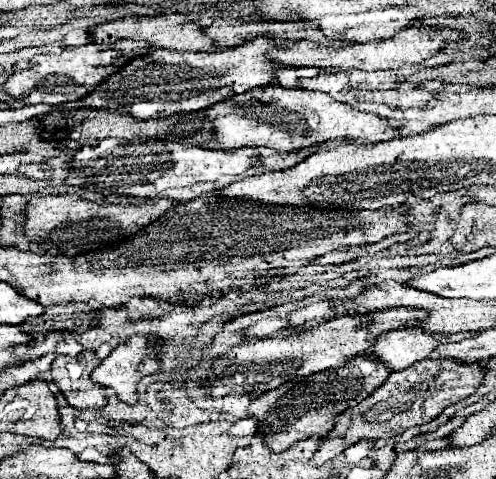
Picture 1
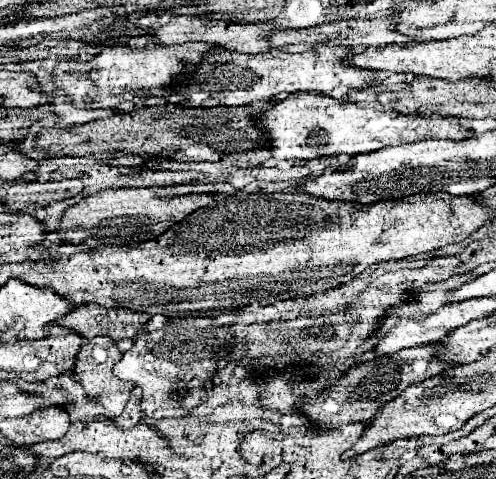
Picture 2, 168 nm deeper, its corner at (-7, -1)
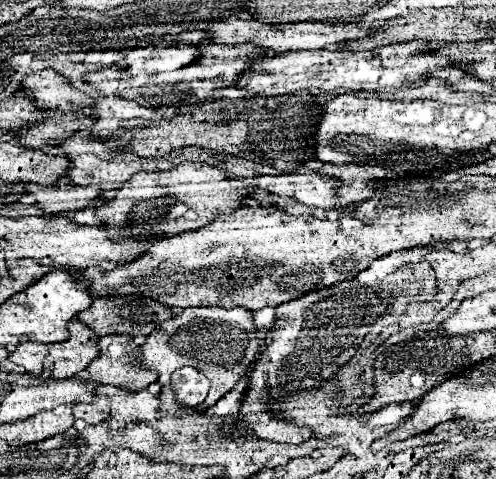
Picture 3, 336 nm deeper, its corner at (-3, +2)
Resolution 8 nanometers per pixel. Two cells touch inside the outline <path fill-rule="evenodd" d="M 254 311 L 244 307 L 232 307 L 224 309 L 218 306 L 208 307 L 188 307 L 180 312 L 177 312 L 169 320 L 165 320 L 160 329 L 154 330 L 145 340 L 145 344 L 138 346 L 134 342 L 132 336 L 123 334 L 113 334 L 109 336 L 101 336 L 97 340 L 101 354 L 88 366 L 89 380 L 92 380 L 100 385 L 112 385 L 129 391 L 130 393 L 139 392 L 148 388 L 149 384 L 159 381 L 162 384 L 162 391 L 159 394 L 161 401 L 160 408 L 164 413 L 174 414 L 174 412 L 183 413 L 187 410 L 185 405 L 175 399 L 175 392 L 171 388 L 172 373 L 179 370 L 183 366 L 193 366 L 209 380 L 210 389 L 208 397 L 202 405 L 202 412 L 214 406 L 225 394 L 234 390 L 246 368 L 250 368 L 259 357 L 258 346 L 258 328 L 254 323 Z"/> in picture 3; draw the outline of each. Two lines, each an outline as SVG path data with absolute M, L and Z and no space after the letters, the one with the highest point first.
M218 306L188 307L165 320L160 329L154 330L140 346L141 363L145 368L159 372L162 384L159 394L160 408L164 413L183 413L185 405L175 399L171 388L172 373L183 366L193 366L209 380L208 397L202 405L202 412L214 406L225 394L234 390L246 368L250 368L259 357L258 328L254 323L254 311L244 307L224 309Z
M123 334L101 336L97 343L101 354L88 366L89 380L100 383L100 385L111 384L130 393L144 390L149 384L158 381L159 372L142 365L140 346L134 342L132 336Z

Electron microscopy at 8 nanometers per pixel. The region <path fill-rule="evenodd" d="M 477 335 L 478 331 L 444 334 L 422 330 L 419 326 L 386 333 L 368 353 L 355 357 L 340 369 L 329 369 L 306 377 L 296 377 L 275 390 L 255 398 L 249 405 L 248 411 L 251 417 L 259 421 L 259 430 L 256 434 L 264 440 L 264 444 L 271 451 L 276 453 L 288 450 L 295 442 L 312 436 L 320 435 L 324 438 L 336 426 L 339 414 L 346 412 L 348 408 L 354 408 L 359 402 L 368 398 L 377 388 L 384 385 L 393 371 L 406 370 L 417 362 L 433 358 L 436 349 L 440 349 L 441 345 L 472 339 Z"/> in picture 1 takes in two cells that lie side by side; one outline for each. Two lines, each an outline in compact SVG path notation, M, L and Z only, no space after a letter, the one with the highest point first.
M412 326L386 333L369 353L378 356L388 368L400 371L416 365L417 362L433 358L436 349L440 349L441 345L472 339L477 335L478 331L444 334Z
M365 353L349 361L340 369L329 369L306 377L296 377L280 387L255 398L249 405L249 415L257 418L259 426L257 435L264 444L276 453L288 450L295 442L312 438L326 437L336 426L339 414L348 408L354 408L359 402L368 398L377 388L384 385L394 370L385 366L378 356Z

